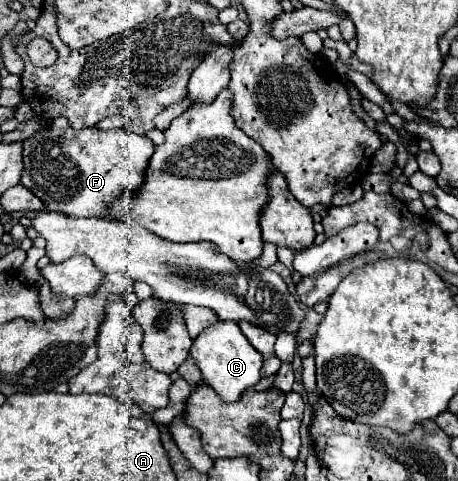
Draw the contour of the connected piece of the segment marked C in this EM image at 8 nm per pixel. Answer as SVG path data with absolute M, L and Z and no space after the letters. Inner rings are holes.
M217 322L209 328L205 328L195 340L189 350L189 354L195 358L203 380L213 386L213 390L225 400L225 402L235 402L239 396L255 386L261 380L261 366L263 358L249 346L249 340L241 334L237 322Z

